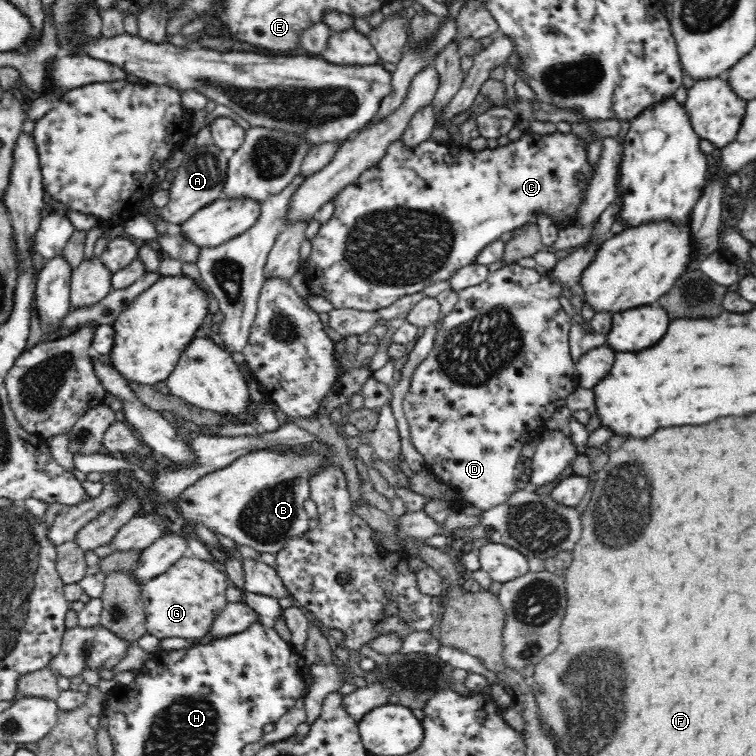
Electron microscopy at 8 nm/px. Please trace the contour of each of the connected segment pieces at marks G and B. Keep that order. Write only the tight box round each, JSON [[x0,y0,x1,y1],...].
[[141,554,229,640],[170,449,336,554]]

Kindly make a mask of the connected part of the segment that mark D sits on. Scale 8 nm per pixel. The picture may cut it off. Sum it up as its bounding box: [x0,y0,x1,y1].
[403,262,579,511]

